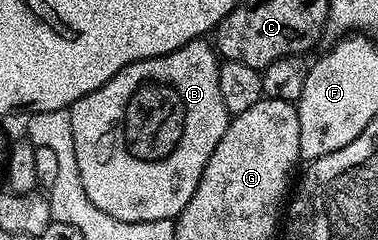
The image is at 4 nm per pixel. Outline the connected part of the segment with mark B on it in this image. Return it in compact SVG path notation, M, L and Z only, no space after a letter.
M206 38L194 39L168 55L130 63L125 69L118 71L112 79L105 81L101 89L93 89L93 93L81 97L69 108L73 121L73 149L77 153L77 169L81 185L85 185L89 201L93 201L93 205L97 205L101 213L109 213L109 217L117 217L117 221L130 223L148 223L162 219L174 221L179 218L201 181L201 173L205 173L205 165L209 165L209 157L213 157L213 149L217 149L217 141L225 137L229 116L225 109L225 101L221 101L220 66L221 59L214 46Z

